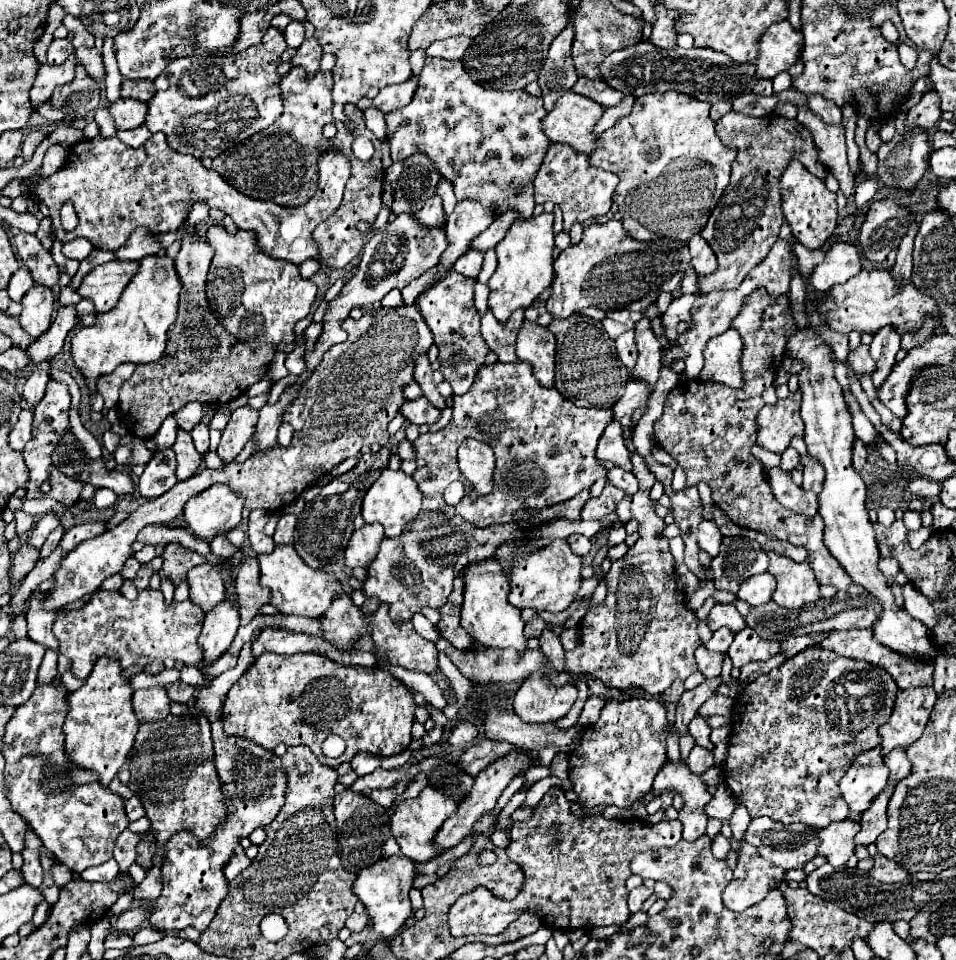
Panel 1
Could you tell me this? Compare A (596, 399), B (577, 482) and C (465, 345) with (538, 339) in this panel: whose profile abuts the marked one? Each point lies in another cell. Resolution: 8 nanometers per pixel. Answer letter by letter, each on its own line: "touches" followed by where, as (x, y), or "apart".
A: touches (555, 354)
B: touches (534, 375)
C: apart

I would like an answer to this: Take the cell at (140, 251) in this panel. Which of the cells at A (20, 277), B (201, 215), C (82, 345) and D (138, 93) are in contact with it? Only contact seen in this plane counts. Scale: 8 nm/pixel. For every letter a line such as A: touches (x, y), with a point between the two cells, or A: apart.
A: apart
B: apart
C: touches (150, 255)
D: apart

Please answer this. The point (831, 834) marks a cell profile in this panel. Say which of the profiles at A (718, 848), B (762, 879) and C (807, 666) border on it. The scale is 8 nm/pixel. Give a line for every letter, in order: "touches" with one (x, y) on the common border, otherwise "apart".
A: apart
B: apart
C: touches (833, 822)

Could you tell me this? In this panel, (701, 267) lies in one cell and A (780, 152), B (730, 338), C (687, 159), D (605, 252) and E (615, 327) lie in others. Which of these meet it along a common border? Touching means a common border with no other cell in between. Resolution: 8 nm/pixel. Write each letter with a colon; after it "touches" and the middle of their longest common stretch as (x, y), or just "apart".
A: touches (713, 253)
B: apart
C: touches (691, 236)
D: touches (689, 253)
E: apart

